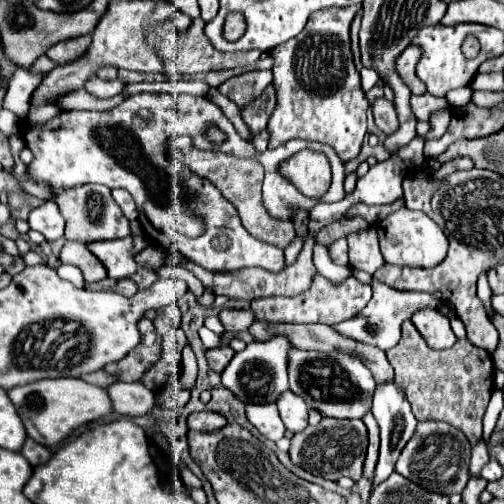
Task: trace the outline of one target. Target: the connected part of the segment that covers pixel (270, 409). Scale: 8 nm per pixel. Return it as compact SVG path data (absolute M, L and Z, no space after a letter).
M245 404L247 420L269 440L277 442L285 434L285 424L275 404Z

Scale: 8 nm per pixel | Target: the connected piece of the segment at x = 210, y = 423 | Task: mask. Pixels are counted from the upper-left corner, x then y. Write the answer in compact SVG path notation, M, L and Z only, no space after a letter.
M195 412L187 418L187 424L191 430L199 430L199 432L213 432L219 430L227 424L227 420L217 414L217 412Z

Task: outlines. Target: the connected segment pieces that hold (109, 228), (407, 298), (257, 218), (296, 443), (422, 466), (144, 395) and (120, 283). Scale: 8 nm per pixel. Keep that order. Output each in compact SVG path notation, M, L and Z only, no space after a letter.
M13 134L9 138L9 144L11 144L11 154L13 154L13 160L15 160L15 168L13 168L13 174L17 176L19 184L23 184L23 190L39 199L55 202L59 212L63 214L65 222L67 222L67 228L65 228L65 238L67 240L77 240L77 242L93 242L93 240L115 240L115 238L125 238L131 234L131 228L129 228L129 220L123 216L121 208L115 204L113 196L111 196L111 190L107 186L101 186L101 184L83 184L79 188L69 188L63 191L55 191L50 185L43 182L35 182L29 176L27 176L27 166L21 162L19 158L19 152L23 150L23 138L21 134Z
M373 280L371 282L371 288L373 288L371 302L357 316L353 316L347 322L337 324L335 328L341 334L345 334L345 336L349 336L353 340L359 340L359 342L377 346L381 350L389 350L389 348L393 348L399 342L403 320L411 318L421 308L437 308L437 304L441 300L439 292L435 292L435 294L429 294L429 292L401 292L401 290L391 288L391 286L381 284L379 280Z
M171 138L169 140L169 156L187 166L191 172L195 172L197 176L209 180L235 208L237 214L243 222L243 226L247 228L247 232L259 240L265 240L269 244L275 244L279 248L285 248L293 238L295 238L295 228L291 224L291 220L279 220L273 218L267 208L263 206L263 198L261 198L261 184L263 184L263 166L259 166L255 160L217 160L219 156L223 156L221 152L213 152L213 150L199 150L195 146L181 146L181 138Z
M323 416L317 426L307 426L303 432L291 438L289 458L293 464L303 470L327 478L337 480L341 476L349 476L351 480L359 480L363 474L363 460L367 452L367 428L361 420L335 420Z
M425 420L417 424L415 434L403 448L395 464L395 472L431 492L449 496L463 492L469 478L469 458L471 458L471 444L457 428L439 420Z
M115 382L105 388L113 410L123 416L145 416L155 406L155 394L141 382Z
M105 278L105 280L95 282L95 284L85 284L85 288L89 288L89 290L111 290L111 292L117 292L123 296L133 296L137 292L137 284L131 278L123 278L123 280Z

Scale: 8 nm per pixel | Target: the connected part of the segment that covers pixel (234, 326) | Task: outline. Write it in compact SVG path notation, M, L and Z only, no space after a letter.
M221 310L219 314L225 330L229 332L243 332L249 330L249 326L255 322L255 314L251 310Z

